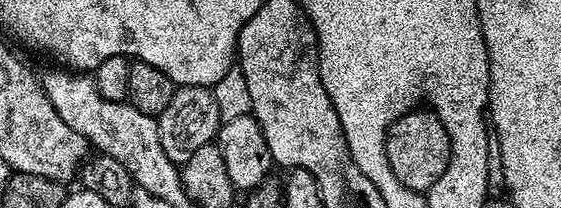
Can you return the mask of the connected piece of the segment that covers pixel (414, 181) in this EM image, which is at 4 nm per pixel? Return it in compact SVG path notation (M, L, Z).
M417 108L403 114L388 129L386 140L386 156L390 160L394 175L408 189L427 192L435 181L446 172L447 161L450 160L450 136L446 136L446 128L442 128L442 120L432 110Z

